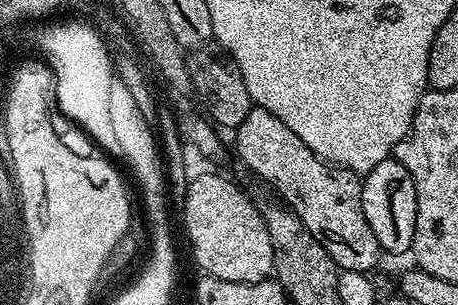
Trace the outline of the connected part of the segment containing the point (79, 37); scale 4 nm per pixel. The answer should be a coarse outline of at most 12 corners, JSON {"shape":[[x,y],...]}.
{"shape":[[64,20],[40,36],[56,106],[94,142],[111,130],[114,66],[101,34]]}

